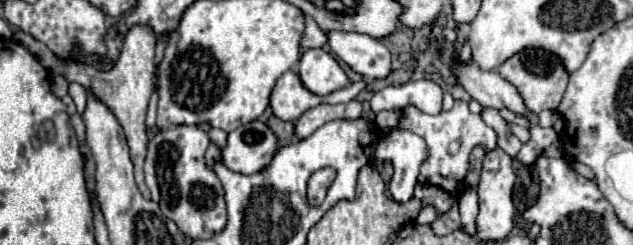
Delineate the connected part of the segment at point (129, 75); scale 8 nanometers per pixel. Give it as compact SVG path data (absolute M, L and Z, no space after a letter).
M139 25L131 27L131 31L123 39L121 55L119 55L115 67L109 71L100 71L91 65L71 59L59 59L49 49L47 51L41 49L41 51L33 51L33 53L37 53L41 63L45 63L53 75L65 75L67 81L81 83L83 87L93 91L103 103L107 103L107 107L111 107L111 111L119 119L121 127L125 129L125 137L127 137L127 143L131 149L131 161L135 165L137 187L139 187L141 195L145 199L149 199L149 191L143 181L143 161L145 161L147 143L149 143L145 115L147 115L147 105L149 105L149 99L151 99L151 93L155 87L155 61L153 61L155 59L155 33L149 27L139 27Z

